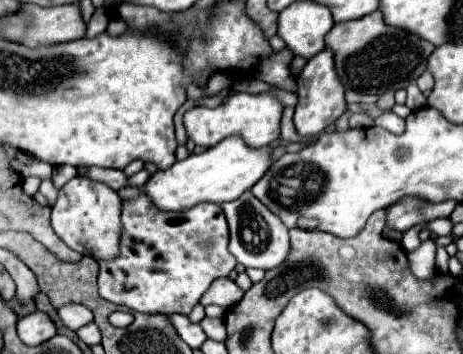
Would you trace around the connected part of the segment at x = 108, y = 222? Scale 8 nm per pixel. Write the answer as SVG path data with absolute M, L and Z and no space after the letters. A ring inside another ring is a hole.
M75 176L59 190L59 198L53 204L51 212L51 224L53 230L69 248L95 260L109 260L119 254L119 238L121 238L119 216L121 216L121 198L115 190L103 186L97 180Z

